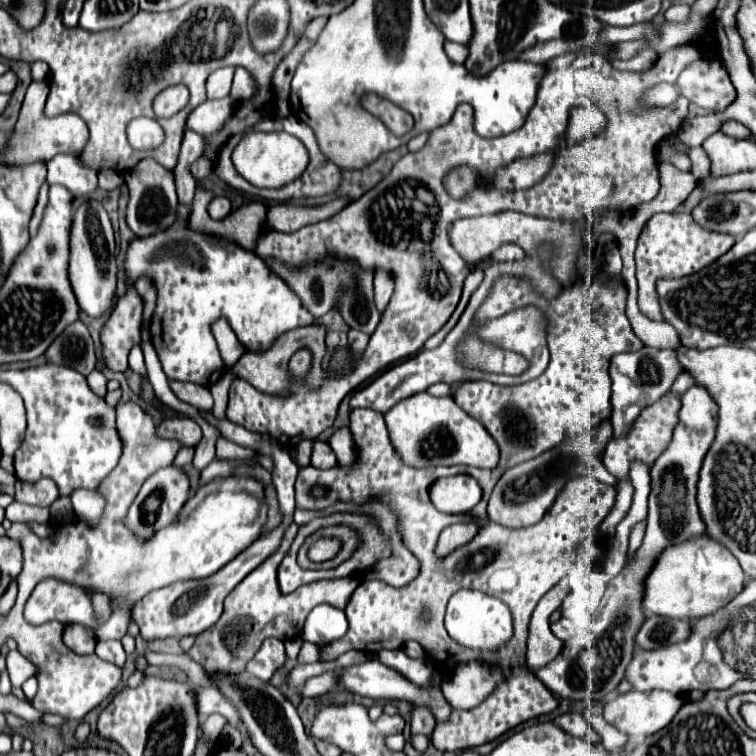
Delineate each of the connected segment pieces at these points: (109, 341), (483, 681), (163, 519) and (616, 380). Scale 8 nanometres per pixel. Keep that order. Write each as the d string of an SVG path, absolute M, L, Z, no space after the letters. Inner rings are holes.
M128 286L102 328L104 358L112 370L124 372L128 368L128 352L140 342L142 312L144 300L134 286Z
M470 662L462 664L444 678L442 692L446 694L448 704L456 708L472 708L482 702L482 698L486 698L500 680L502 674L498 670L480 662Z
M166 466L156 470L140 488L136 500L132 502L126 518L122 522L126 522L126 526L130 526L130 530L134 530L134 534L138 534L138 538L152 538L158 530L162 530L162 526L170 526L170 522L176 522L178 512L182 510L182 506L188 500L188 478L182 470L174 470L174 466Z
M642 348L638 352L624 352L612 358L610 362L610 378L612 378L612 428L614 436L624 436L642 408L654 404L662 394L666 394L672 386L672 350L658 348Z

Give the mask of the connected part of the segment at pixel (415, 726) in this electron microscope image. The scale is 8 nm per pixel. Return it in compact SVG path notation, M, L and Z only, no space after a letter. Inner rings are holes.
M414 708L412 724L410 724L412 734L426 734L426 736L430 736L432 730L434 730L434 724L436 724L436 720L434 720L434 716L428 710Z

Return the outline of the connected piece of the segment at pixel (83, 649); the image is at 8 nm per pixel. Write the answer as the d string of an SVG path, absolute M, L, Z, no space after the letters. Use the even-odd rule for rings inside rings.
M78 624L66 626L62 638L64 638L64 644L76 654L92 654L96 648L96 638L86 626L78 626Z

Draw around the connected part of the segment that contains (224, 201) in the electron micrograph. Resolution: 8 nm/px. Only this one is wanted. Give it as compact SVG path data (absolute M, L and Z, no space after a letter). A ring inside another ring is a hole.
M214 198L212 202L210 202L210 206L208 206L208 214L210 214L210 218L214 218L214 220L222 220L226 214L230 212L230 200L228 198Z

